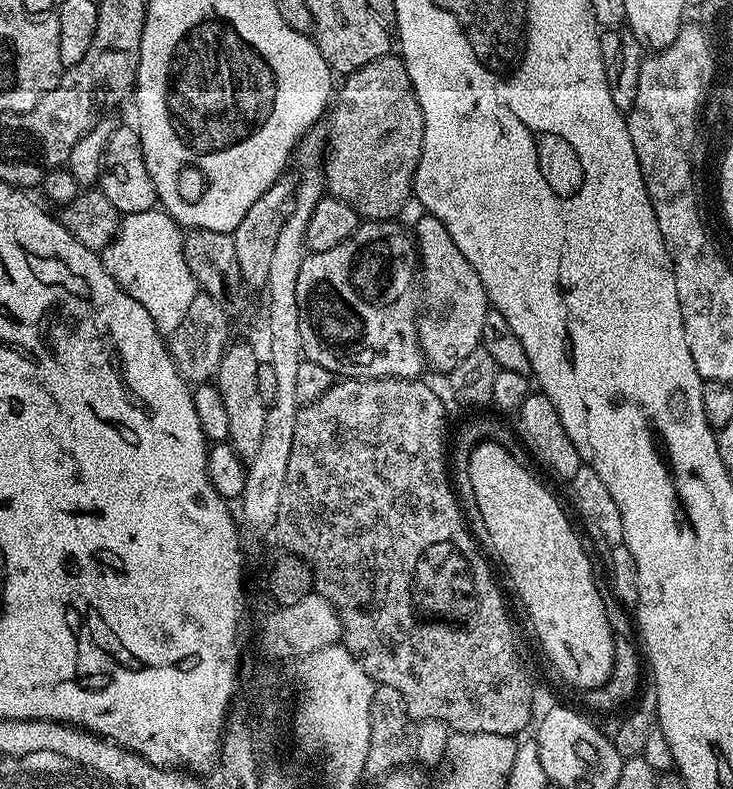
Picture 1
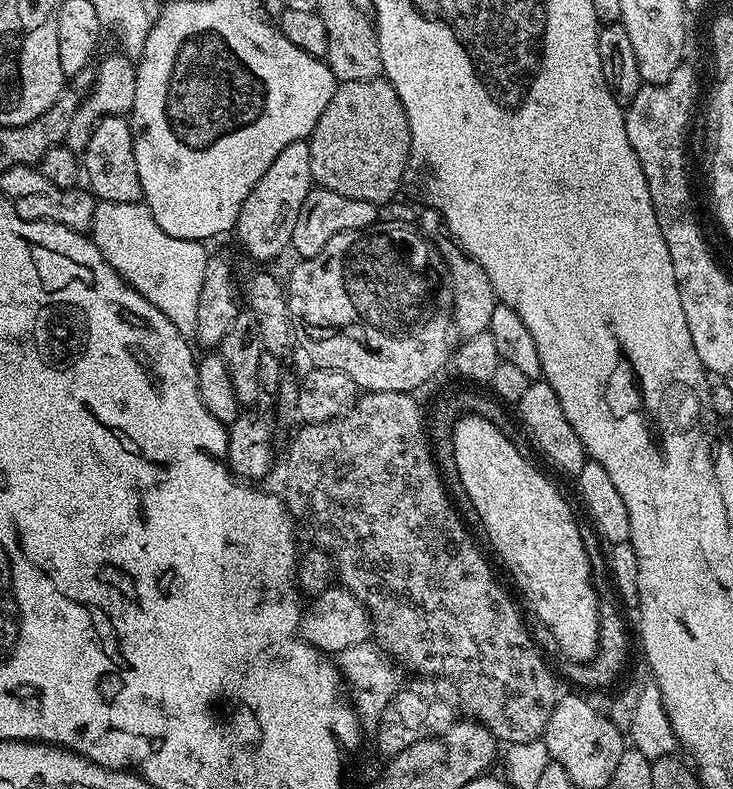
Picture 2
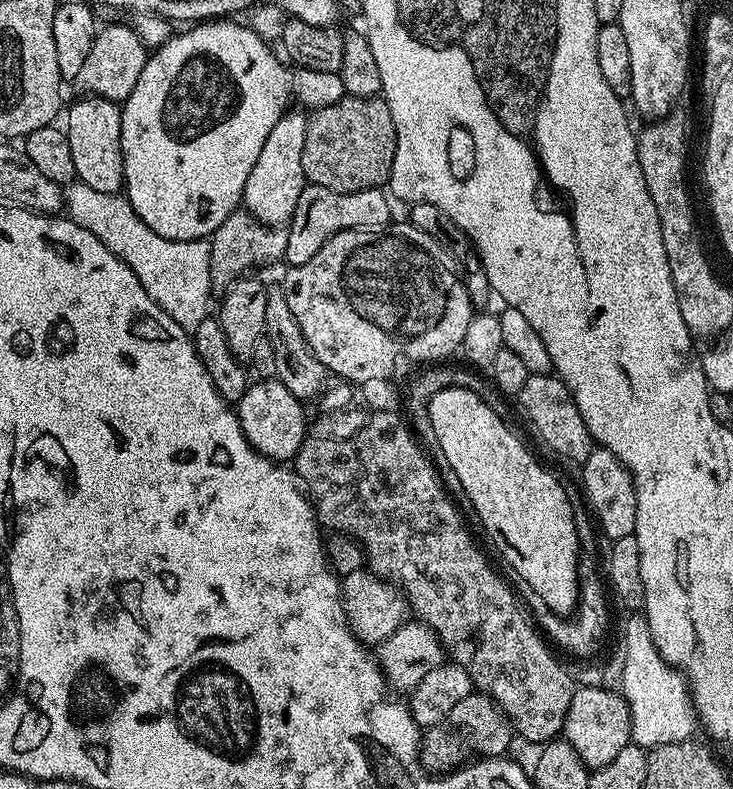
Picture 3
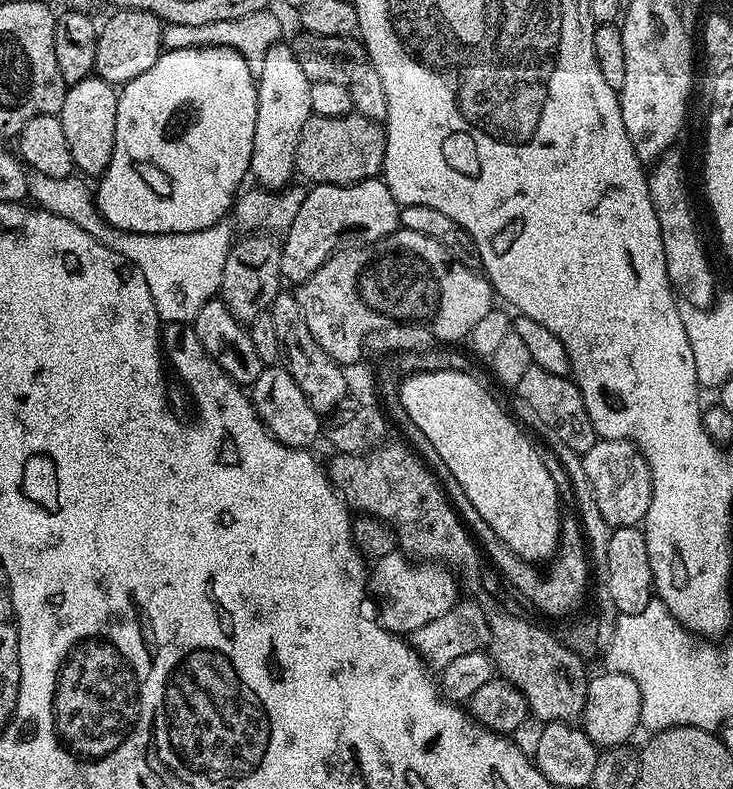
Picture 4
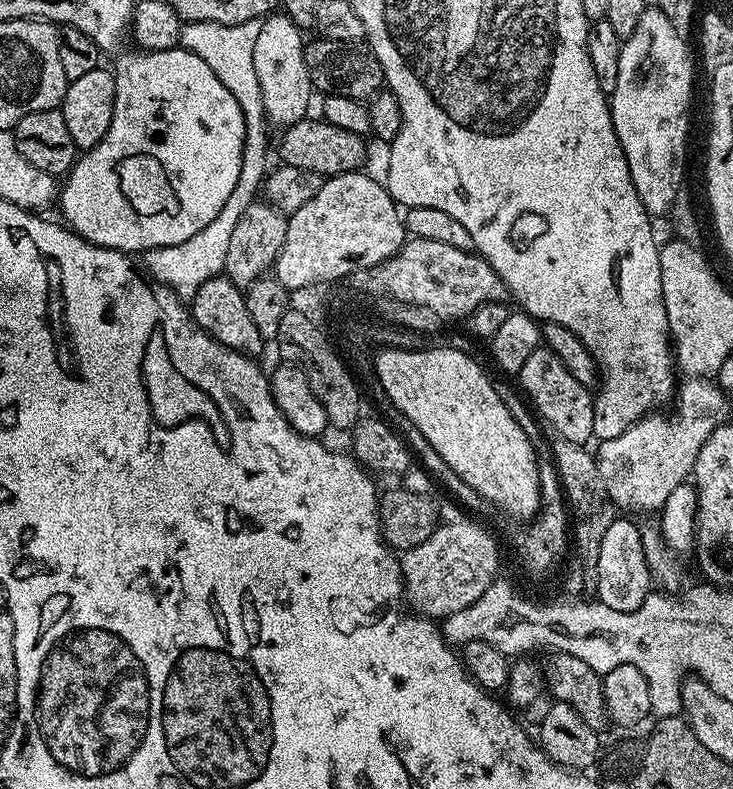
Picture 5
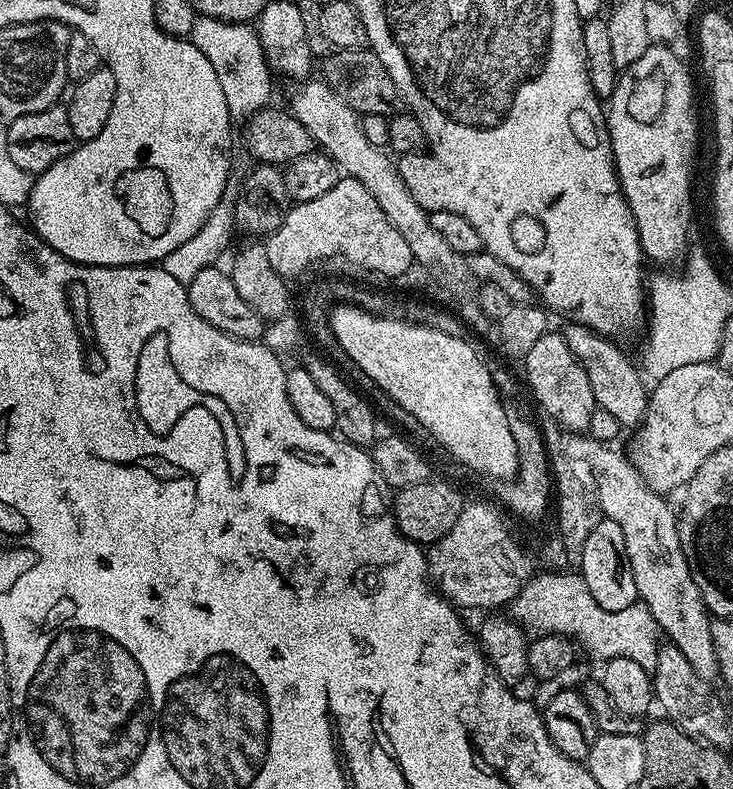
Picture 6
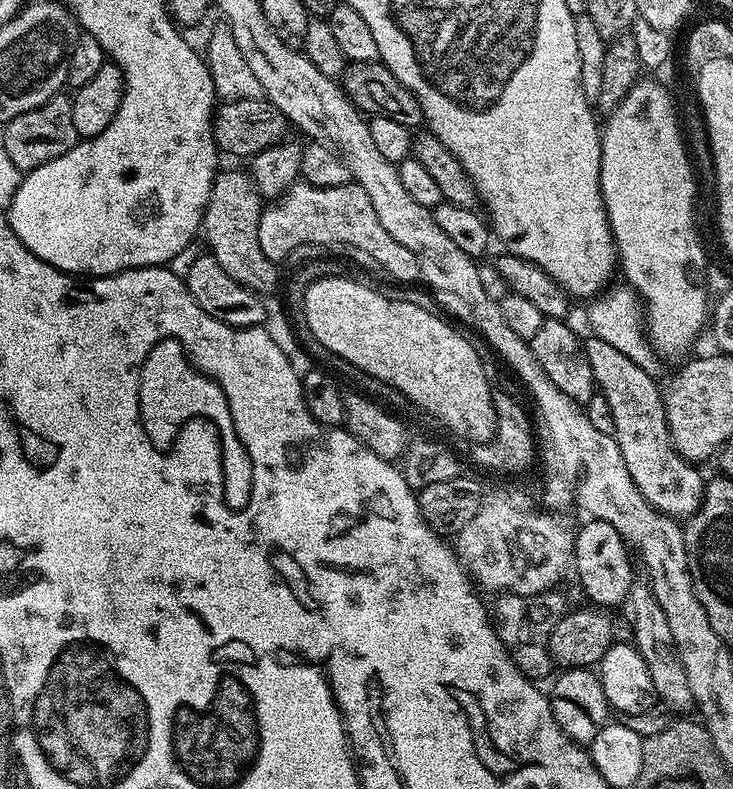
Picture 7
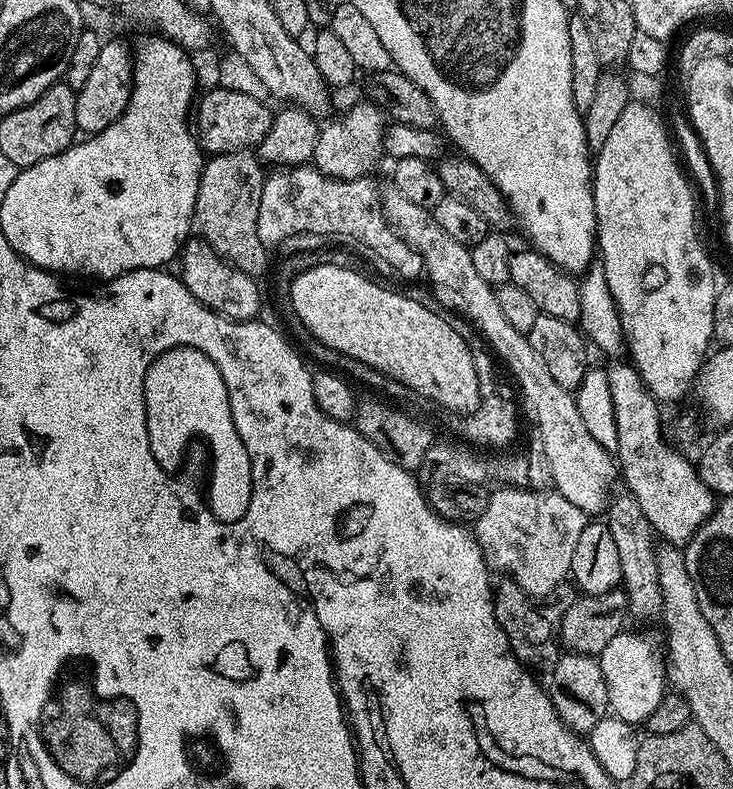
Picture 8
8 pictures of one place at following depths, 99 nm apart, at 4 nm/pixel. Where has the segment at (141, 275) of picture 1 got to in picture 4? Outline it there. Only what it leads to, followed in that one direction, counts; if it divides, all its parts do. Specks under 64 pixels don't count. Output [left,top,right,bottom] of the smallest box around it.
[28,174,234,325]

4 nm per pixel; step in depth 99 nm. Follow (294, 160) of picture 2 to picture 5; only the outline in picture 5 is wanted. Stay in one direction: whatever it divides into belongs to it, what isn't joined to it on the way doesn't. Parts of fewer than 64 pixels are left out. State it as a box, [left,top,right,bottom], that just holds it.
[254,14,314,125]

